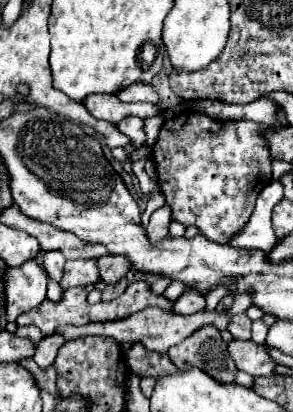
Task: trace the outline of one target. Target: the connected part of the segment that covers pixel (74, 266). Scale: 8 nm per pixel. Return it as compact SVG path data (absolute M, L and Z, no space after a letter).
M68 260L60 280L60 288L68 290L74 286L88 286L100 280L96 260Z

